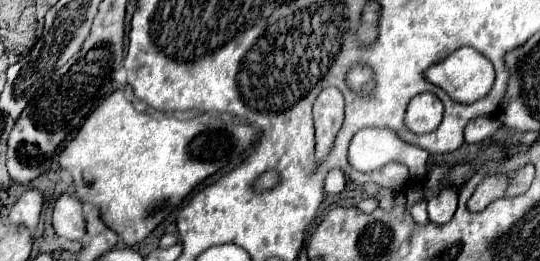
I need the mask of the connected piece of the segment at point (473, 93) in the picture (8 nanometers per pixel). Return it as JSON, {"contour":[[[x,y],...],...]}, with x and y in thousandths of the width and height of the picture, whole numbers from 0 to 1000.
{"contour":[[[848,184],[785,284],[800,322],[819,337],[837,383],[874,398],[904,360],[915,314],[915,261],[885,192]]]}

